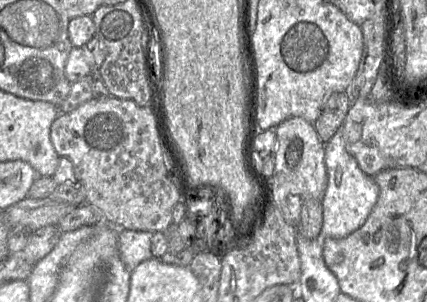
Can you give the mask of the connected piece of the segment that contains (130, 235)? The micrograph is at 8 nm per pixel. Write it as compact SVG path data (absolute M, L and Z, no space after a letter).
M119 228L119 257L132 272L141 262L152 259L151 238L154 232Z

